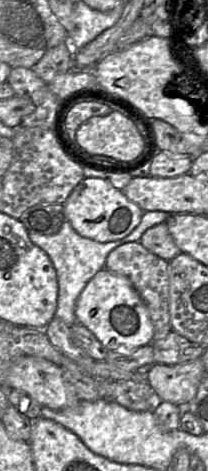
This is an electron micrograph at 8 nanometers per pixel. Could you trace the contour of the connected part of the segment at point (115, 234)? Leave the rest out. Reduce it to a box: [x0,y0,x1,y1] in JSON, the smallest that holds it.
[63,177,143,241]

